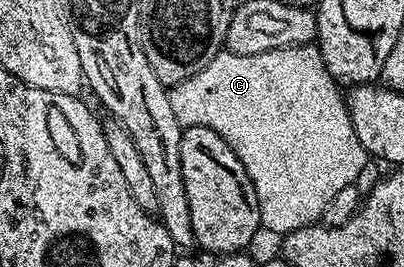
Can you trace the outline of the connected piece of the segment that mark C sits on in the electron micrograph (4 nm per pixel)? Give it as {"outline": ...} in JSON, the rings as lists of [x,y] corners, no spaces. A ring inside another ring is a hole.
{"outline":[[[294,45],[276,48],[274,51],[260,52],[258,55],[238,56],[227,52],[219,52],[212,61],[200,72],[188,76],[180,84],[172,87],[172,101],[174,103],[174,115],[178,125],[185,128],[187,126],[203,126],[212,128],[212,132],[219,134],[223,140],[236,152],[240,164],[244,164],[246,174],[250,177],[250,183],[254,189],[254,195],[258,201],[258,221],[263,231],[271,230],[277,236],[291,234],[293,230],[299,230],[305,226],[315,225],[321,219],[324,207],[340,188],[355,185],[362,174],[362,169],[366,166],[368,151],[360,144],[360,140],[354,131],[354,125],[350,119],[350,109],[346,107],[346,98],[340,89],[339,83],[335,82],[322,63],[322,58],[318,54],[317,45]]]}

